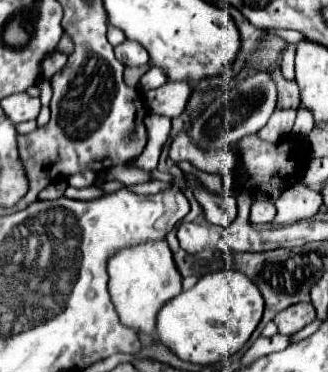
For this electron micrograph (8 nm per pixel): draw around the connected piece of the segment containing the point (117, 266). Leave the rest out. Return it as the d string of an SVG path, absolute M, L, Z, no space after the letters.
M165 239L143 243L141 247L131 247L113 255L107 265L109 269L109 295L115 311L125 327L135 329L143 335L155 333L159 309L181 293L181 273L173 261L173 253Z

